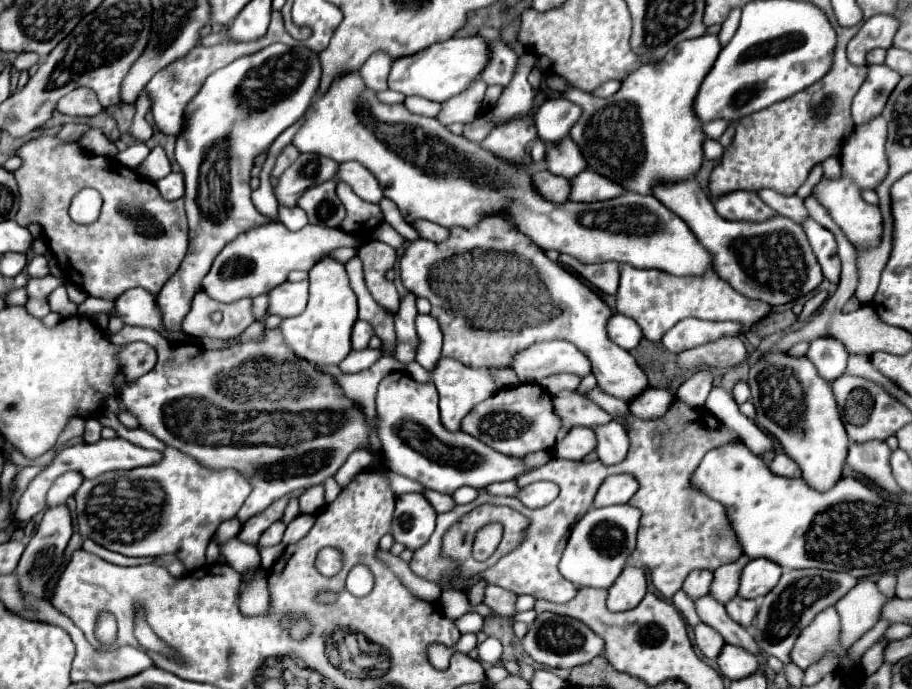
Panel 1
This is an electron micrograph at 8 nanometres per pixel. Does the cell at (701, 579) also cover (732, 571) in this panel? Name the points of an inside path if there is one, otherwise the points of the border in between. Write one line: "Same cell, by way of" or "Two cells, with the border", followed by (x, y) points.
Two cells, with the border (710, 593), (711, 584), (714, 580), (714, 571)

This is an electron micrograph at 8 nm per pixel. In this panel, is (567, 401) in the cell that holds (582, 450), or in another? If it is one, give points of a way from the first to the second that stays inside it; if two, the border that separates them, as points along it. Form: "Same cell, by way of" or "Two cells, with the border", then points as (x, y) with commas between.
Two cells, with the border (556, 441), (563, 440), (563, 438), (565, 438), (565, 436), (567, 435), (567, 432), (571, 430), (571, 428), (574, 428), (575, 426), (592, 427)

